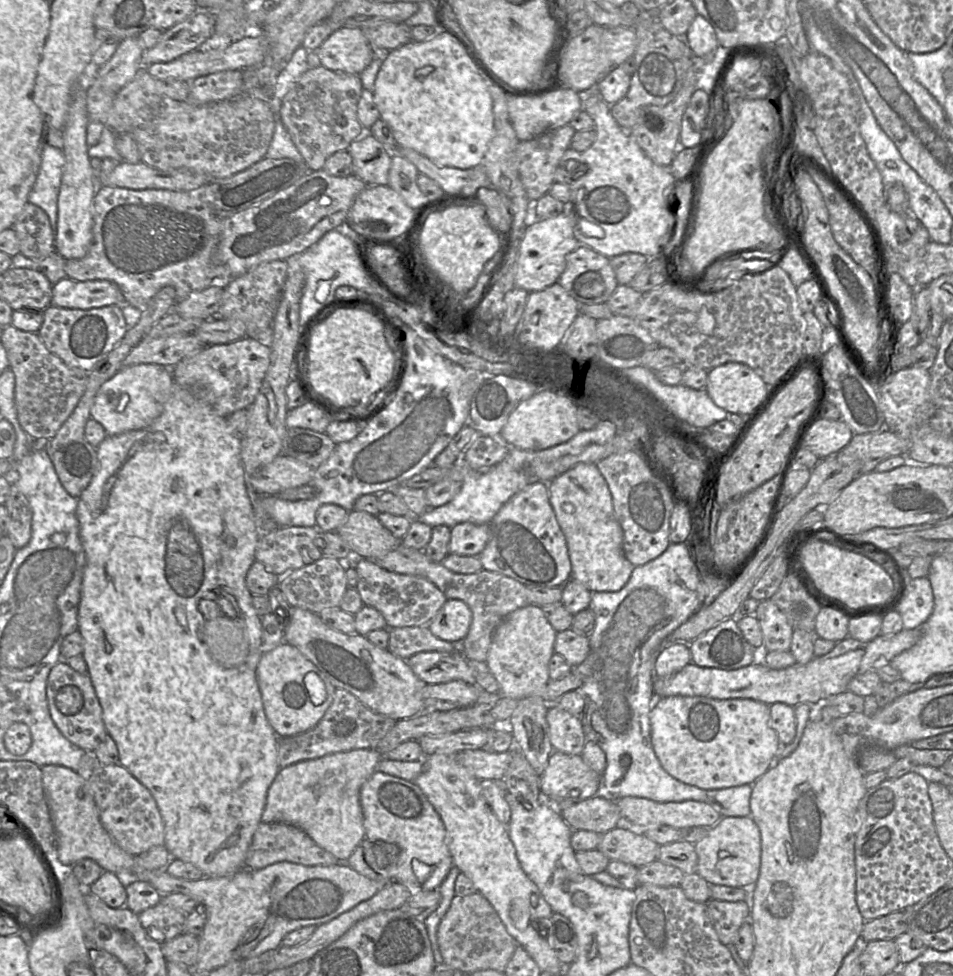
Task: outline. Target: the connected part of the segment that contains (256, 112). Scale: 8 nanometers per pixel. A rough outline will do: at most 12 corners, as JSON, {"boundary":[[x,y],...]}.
{"boundary":[[140,68],[105,126],[140,162],[221,179],[275,129],[250,95],[202,105]]}

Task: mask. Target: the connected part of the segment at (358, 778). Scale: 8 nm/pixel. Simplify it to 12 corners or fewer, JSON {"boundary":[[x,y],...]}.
{"boundary":[[359,749],[280,768],[261,822],[346,862],[365,839]]}

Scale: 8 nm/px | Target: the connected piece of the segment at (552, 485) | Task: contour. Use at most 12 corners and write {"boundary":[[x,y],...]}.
{"boundary":[[580,463],[549,483],[572,578],[617,592],[634,566],[606,480]]}

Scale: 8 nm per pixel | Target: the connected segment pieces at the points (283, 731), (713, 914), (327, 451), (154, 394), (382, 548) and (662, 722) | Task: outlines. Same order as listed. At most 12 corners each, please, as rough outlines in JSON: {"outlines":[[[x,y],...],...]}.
{"outlines":[[[295,646],[261,653],[256,679],[277,737],[312,729],[336,688]],[[710,899],[706,906],[719,940],[734,945],[750,921],[749,904]],[[290,428],[281,455],[316,469],[336,443],[325,432]],[[156,363],[121,367],[90,410],[111,436],[162,413],[173,383]],[[353,510],[336,531],[354,558],[380,560],[401,544],[378,516]],[[655,698],[653,751],[704,790],[755,783],[782,745],[752,699]]]}

